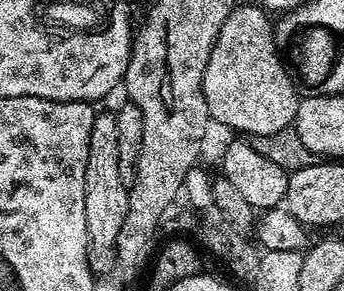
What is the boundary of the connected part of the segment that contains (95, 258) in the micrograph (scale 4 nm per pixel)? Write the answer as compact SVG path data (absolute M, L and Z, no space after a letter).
M95 114L92 121L92 137L88 137L88 169L84 173L84 217L88 217L88 241L90 270L103 273L109 270L115 259L116 237L120 237L120 225L124 225L124 213L128 213L127 180L122 180L124 165L120 161L120 136L116 130L116 114Z

